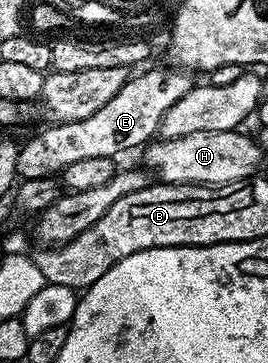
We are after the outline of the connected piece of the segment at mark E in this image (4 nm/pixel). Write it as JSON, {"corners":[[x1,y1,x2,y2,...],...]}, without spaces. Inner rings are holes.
{"corners":[[186,70,147,71,144,75,132,74,126,85,119,90,113,101,108,101,93,113,93,117,59,121,56,127,47,127,39,131,26,144,19,148,17,169,23,179,58,176,64,168,73,165,73,161,86,161,89,157,119,157,122,151,142,148,156,138,161,121,169,109,193,85,193,79]]}

